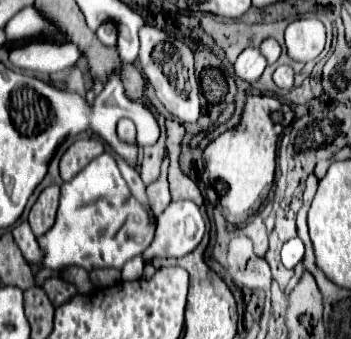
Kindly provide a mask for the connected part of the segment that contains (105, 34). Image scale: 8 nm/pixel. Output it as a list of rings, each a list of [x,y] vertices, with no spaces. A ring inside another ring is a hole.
[[[102,25],[100,27],[100,41],[104,43],[104,45],[108,45],[108,47],[112,47],[112,45],[116,45],[116,27],[108,27],[108,25]]]

